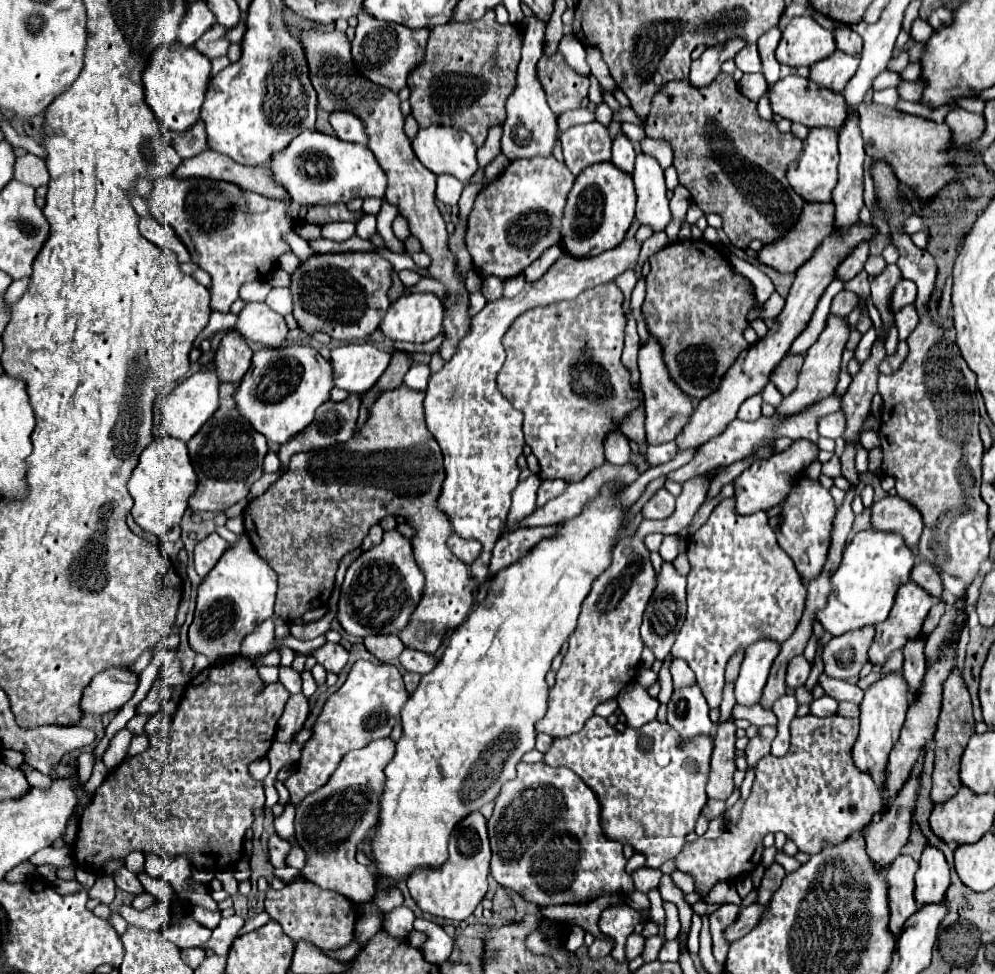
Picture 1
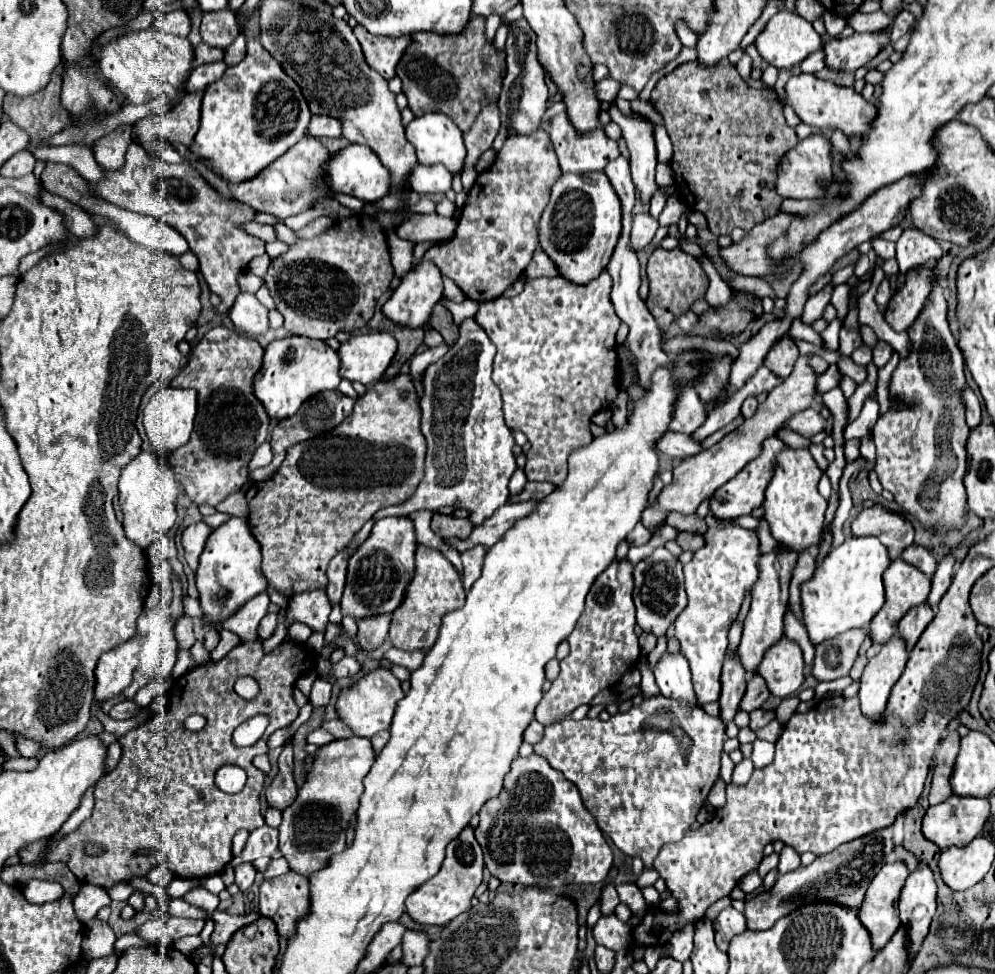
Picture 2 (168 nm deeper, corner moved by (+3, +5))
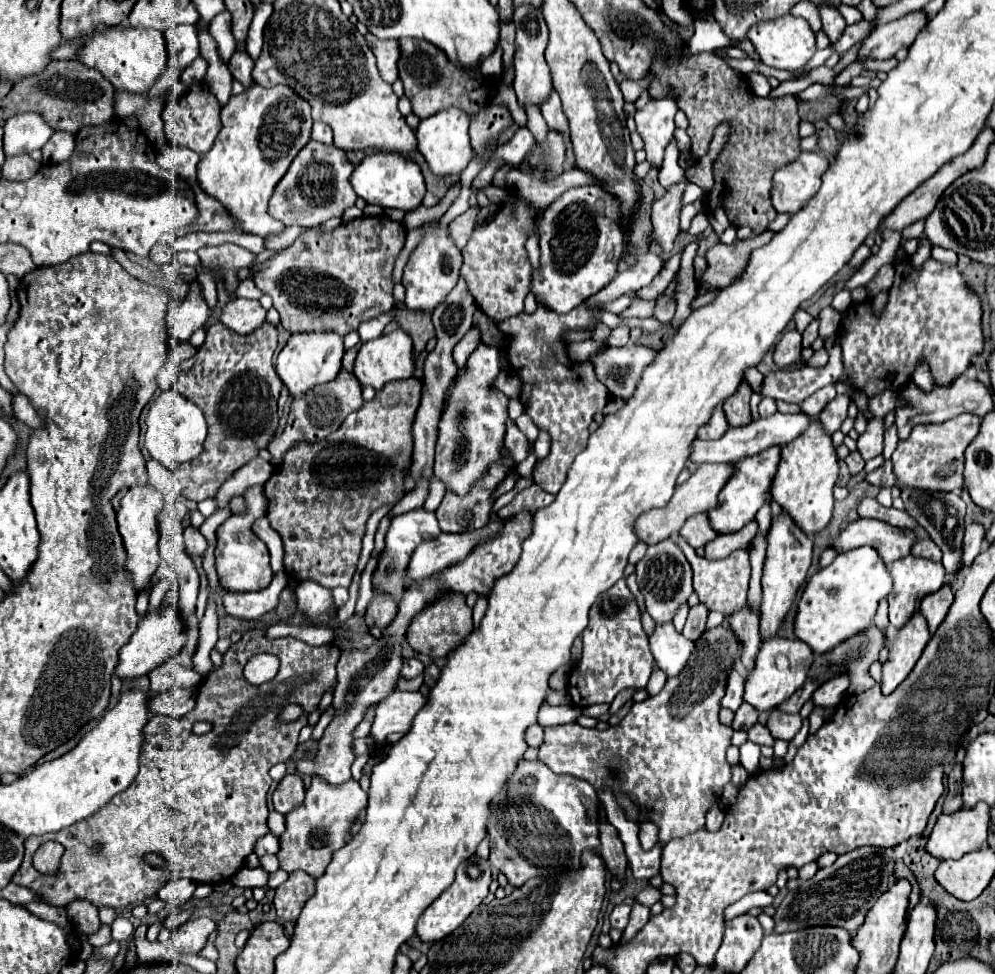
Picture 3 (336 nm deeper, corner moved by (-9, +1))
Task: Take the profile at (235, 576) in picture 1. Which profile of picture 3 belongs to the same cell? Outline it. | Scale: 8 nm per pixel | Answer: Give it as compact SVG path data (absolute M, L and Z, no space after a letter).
M256 484L244 492L246 510L242 514L232 514L226 522L222 522L216 530L216 570L220 576L220 586L232 592L256 592L266 588L272 582L272 568L268 548L262 540L258 540L252 532L254 520L266 516L268 500L264 494L264 486Z

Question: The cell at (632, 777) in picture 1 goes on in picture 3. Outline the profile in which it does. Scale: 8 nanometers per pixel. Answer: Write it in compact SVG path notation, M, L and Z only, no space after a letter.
M722 622L712 630L704 630L702 636L694 640L694 644L696 648L686 668L678 676L668 678L666 686L656 696L650 696L644 702L636 702L620 724L610 726L606 732L598 732L596 728L582 728L578 724L544 728L544 742L538 752L538 760L542 760L556 774L582 778L594 788L618 784L620 790L616 792L616 800L624 808L626 816L634 822L652 820L658 824L662 842L670 842L676 836L704 828L706 812L718 804L722 788L732 778L732 768L726 762L726 748L730 746L732 730L730 726L720 724L718 712L720 700L726 694L724 690L734 658L740 656L740 640L736 638L730 624Z

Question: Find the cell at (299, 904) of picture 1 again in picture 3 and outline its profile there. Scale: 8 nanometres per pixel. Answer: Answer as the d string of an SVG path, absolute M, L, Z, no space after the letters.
M302 870L290 872L288 880L276 888L274 906L276 906L278 918L294 922L312 894L314 894L314 878L310 878Z

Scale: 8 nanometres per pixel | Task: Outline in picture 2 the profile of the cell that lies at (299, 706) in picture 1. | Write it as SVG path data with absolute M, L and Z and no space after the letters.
M292 738L286 740L282 754L278 758L278 766L280 766L280 774L274 778L274 782L270 784L270 788L266 790L266 800L272 808L288 808L294 798L296 798L296 784L292 778Z

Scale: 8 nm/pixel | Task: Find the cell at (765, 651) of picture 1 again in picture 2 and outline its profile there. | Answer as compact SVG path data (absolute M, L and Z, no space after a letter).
M792 550L764 554L760 558L760 578L752 590L752 606L750 606L750 612L744 620L742 642L738 648L738 658L748 674L748 678L756 674L758 664L762 662L766 650L784 636L782 620L784 620L784 612L788 608L788 584L792 578L792 570L796 566L796 558L798 558L798 554L794 554Z

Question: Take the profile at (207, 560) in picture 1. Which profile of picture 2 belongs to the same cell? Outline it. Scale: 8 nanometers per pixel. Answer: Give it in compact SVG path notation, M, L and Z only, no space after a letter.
M198 522L194 526L188 526L182 534L182 544L186 550L186 562L192 570L198 570L198 562L200 562L200 554L204 552L206 540L212 534L212 526L208 526L206 522Z

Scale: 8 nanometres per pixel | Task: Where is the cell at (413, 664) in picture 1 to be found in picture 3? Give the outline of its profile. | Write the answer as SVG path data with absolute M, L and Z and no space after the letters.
M416 658L404 660L404 666L402 666L402 678L412 680L412 678L416 678L416 676L422 674L422 672L424 672L424 664L422 664L420 660L416 660Z

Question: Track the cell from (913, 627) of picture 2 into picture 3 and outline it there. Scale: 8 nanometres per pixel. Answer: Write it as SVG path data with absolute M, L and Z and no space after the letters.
M944 584L940 590L928 594L926 598L922 598L920 612L926 616L932 634L936 632L936 628L940 626L940 622L946 618L948 608L952 606L952 600L954 600L954 590L948 584Z

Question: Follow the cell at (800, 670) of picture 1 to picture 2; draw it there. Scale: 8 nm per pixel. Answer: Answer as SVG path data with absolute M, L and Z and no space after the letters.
M782 638L764 656L758 674L766 678L774 696L792 696L804 682L804 660L798 644Z

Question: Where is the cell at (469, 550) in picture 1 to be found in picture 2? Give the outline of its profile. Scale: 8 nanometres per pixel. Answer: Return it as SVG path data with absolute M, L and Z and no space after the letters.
M434 514L432 516L432 530L442 536L442 538L458 538L458 540L466 540L472 534L470 520L466 518L452 518L452 516L444 516L444 514Z

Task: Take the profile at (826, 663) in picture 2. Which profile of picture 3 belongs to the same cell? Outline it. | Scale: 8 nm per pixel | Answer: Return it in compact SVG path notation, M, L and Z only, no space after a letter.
M832 678L832 682L822 684L822 686L812 694L812 702L814 702L814 706L834 708L834 706L838 706L838 702L842 700L842 694L844 694L846 690L848 690L846 678Z

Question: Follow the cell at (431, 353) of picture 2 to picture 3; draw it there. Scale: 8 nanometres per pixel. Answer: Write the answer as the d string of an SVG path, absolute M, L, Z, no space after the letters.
M472 326L472 328L466 332L466 336L464 336L464 338L456 344L456 348L454 348L454 360L458 362L458 366L464 366L464 364L468 362L470 354L478 348L480 342L482 342L482 340L480 340L480 330Z

